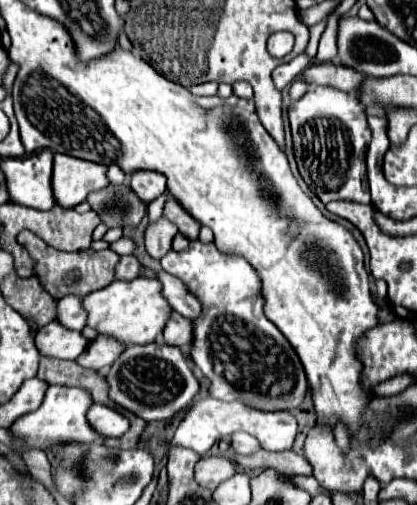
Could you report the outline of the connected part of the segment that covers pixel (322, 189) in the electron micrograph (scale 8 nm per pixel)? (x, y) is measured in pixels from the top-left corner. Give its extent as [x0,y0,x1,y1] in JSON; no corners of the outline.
[287,86,371,204]

